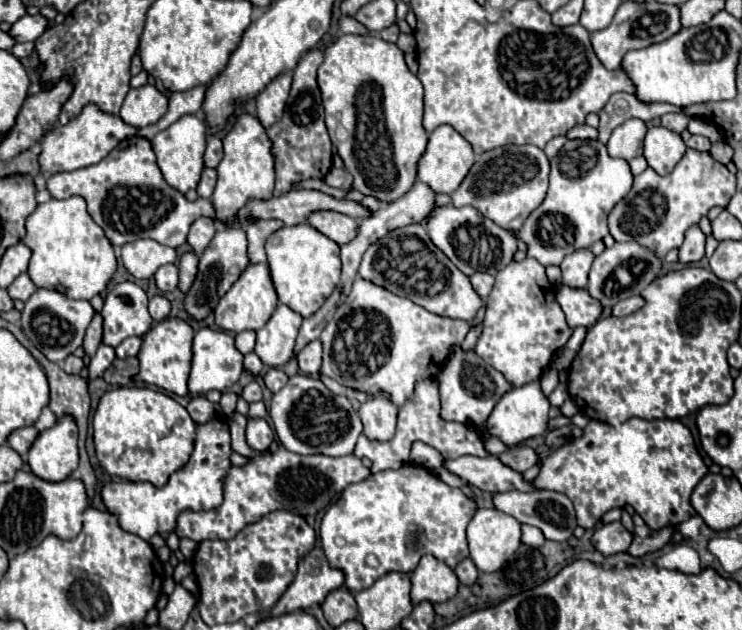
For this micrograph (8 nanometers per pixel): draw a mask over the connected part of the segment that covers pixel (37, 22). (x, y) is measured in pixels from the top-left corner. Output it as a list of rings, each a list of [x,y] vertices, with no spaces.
[[[25,15],[21,17],[9,31],[9,35],[13,35],[13,39],[17,43],[25,43],[25,41],[35,41],[37,37],[41,37],[49,27],[49,19],[39,15]]]

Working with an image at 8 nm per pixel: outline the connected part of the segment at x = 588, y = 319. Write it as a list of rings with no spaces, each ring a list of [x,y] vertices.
[[[559,285],[557,287],[557,301],[567,317],[569,327],[591,327],[599,317],[601,317],[601,303],[597,303],[597,299],[593,299],[589,295],[589,291],[585,289],[573,289],[573,287],[565,287]]]

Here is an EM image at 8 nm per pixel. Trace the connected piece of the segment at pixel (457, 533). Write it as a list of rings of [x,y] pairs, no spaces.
[[[403,465],[401,469],[379,471],[365,481],[349,485],[339,501],[335,501],[327,509],[321,521],[319,537],[331,567],[345,573],[345,587],[349,591],[361,591],[371,587],[379,577],[389,571],[411,573],[423,555],[433,555],[453,569],[459,561],[469,557],[465,529],[475,511],[477,505],[469,497],[465,497],[461,489],[449,487],[447,483],[431,475],[425,467]]]

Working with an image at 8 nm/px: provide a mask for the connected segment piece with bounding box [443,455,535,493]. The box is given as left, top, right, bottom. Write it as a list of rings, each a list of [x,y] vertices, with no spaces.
[[[495,455],[491,457],[459,457],[459,459],[443,459],[443,467],[461,477],[467,485],[489,491],[489,493],[499,493],[499,491],[531,491],[535,489],[531,483],[525,483],[519,473],[513,469],[505,467]]]

